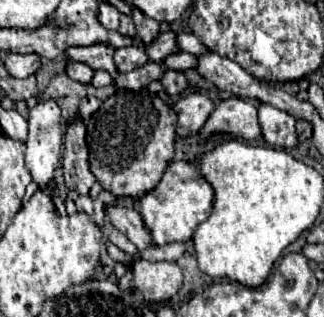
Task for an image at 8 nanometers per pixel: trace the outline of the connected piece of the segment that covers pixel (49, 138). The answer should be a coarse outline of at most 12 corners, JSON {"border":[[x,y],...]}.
{"border":[[57,100],[29,112],[25,166],[43,188],[61,164]]}

